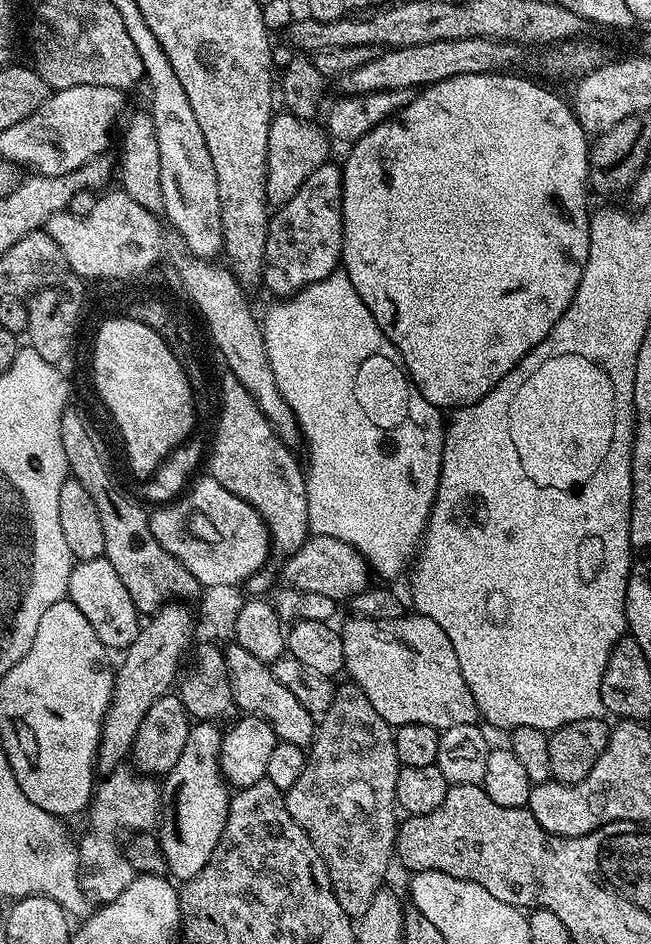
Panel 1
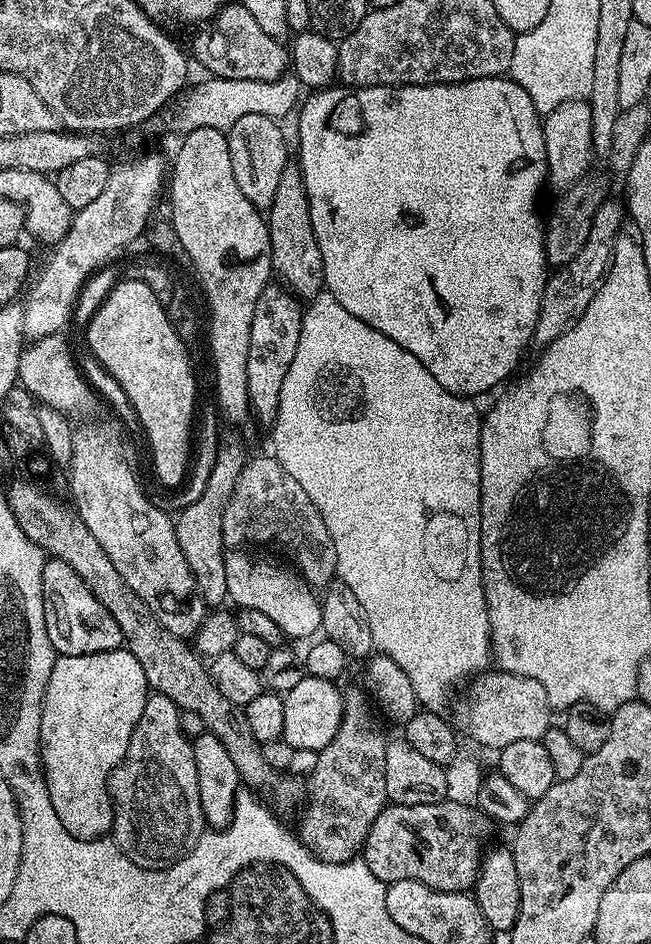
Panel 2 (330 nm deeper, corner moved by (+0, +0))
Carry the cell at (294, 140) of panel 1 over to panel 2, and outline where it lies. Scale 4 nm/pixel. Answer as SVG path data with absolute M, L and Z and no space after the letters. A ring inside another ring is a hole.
M247 114L226 131L230 166L234 166L234 182L238 182L238 190L250 198L252 205L261 210L268 209L274 202L282 170L290 163L288 144L279 126L275 119L263 114Z

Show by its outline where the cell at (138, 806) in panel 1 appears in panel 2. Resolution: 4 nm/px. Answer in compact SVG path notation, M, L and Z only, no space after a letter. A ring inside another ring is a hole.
M155 694L149 695L146 706L142 706L142 718L138 718L138 726L134 726L130 746L126 750L122 762L114 769L112 777L108 780L108 792L112 796L112 831L110 839L122 850L122 854L126 854L126 858L130 858L130 862L134 862L143 868L171 868L173 864L176 864L183 856L191 852L200 835L206 831L204 815L202 814L202 798L198 798L198 766L194 762L196 749L193 741L185 736L182 730L180 713L180 708L174 702L170 702L170 698Z

